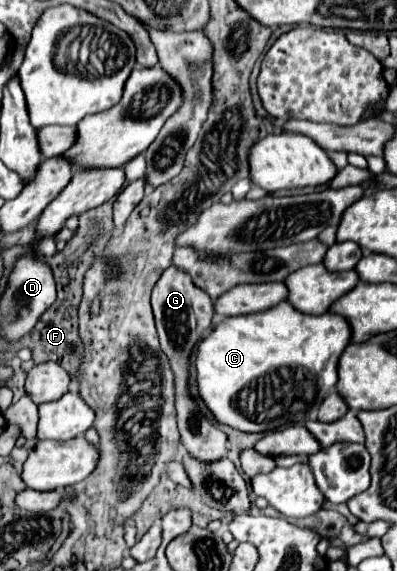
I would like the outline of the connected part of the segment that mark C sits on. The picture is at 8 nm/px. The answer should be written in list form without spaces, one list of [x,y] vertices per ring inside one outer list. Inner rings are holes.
[[[288,301],[278,303],[270,311],[228,317],[198,345],[200,397],[220,423],[240,431],[258,433],[304,423],[312,409],[318,415],[322,399],[338,383],[338,359],[350,337],[350,325],[342,315],[306,315]],[[300,395],[302,399],[290,401]]]

